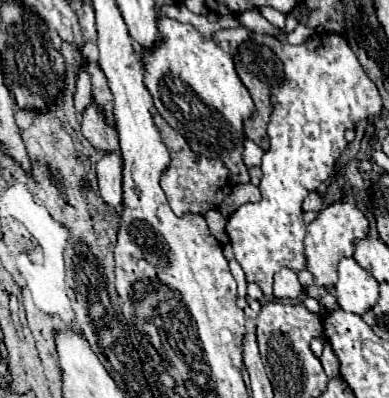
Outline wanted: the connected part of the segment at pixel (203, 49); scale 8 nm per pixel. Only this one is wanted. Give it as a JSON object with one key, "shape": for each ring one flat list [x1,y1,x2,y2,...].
{"shape":[[162,16,158,20,162,32,162,48,154,56,142,56,146,88,154,98,158,114,186,138,196,154,222,160,230,170,230,182,250,182,248,168,242,160,244,152,244,122,254,114,254,100,248,88,242,84,234,70,236,48,250,38,244,26,216,30,210,38,204,38,192,24]]}

